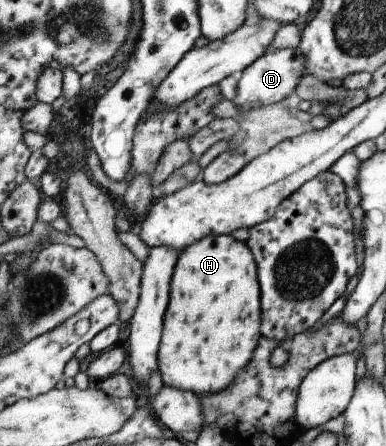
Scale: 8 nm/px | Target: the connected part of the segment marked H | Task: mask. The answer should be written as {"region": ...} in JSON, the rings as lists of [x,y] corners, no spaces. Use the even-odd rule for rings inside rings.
{"region":[[[231,234],[209,235],[180,252],[173,274],[170,302],[164,319],[164,330],[158,355],[160,375],[163,383],[171,385],[171,387],[177,387],[177,389],[183,389],[183,391],[193,391],[198,396],[221,393],[251,363],[253,353],[259,346],[259,339],[262,339],[262,284],[260,283],[258,263],[255,261],[254,252],[247,245],[246,241],[239,241]]]}

